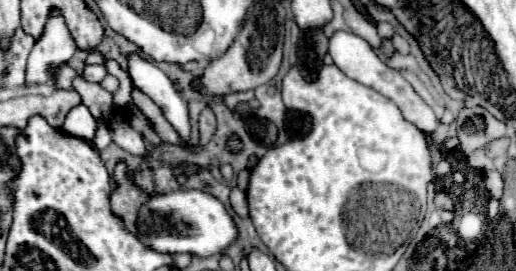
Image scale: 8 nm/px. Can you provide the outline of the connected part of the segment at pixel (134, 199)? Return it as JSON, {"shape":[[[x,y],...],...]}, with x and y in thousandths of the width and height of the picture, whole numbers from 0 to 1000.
{"shape":[[[238,590],[227,598],[219,649],[227,686],[215,716],[215,768],[223,790],[231,790],[242,812],[250,856],[266,856],[266,782],[289,731],[304,723],[304,708],[285,716],[269,686],[262,686],[246,642],[246,605]]]}

